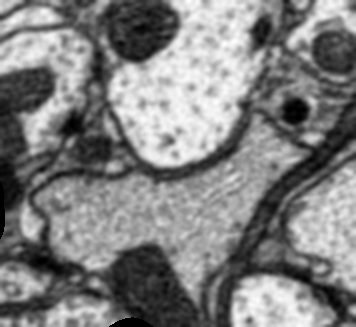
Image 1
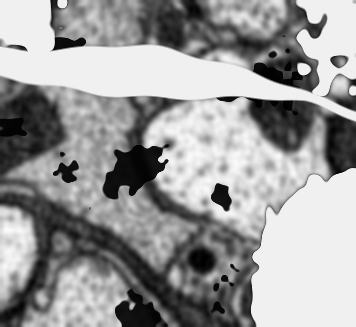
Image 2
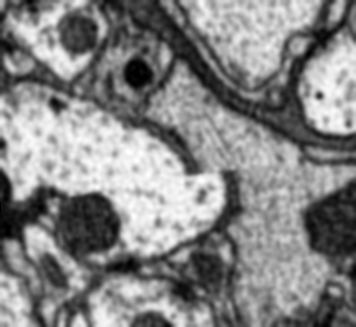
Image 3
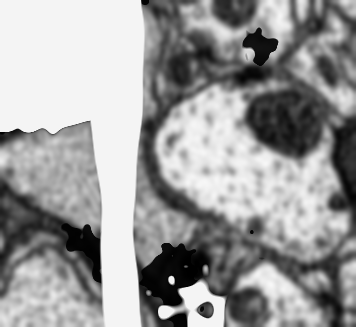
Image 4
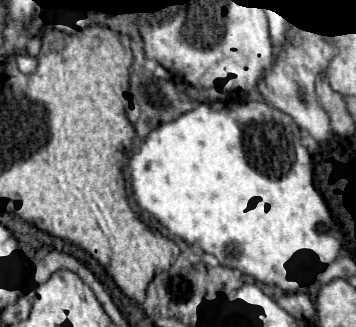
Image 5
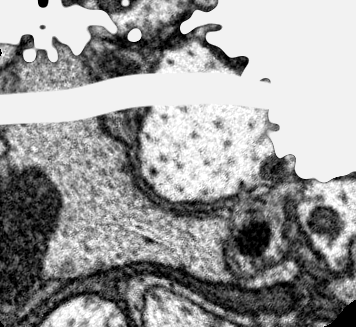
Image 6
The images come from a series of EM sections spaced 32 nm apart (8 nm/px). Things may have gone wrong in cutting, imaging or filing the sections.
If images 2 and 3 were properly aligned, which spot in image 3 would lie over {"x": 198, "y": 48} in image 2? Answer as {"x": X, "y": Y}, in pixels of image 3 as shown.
{"x": 179, "y": 254}

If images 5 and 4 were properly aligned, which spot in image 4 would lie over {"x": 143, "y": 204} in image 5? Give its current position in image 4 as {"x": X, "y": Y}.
{"x": 166, "y": 180}

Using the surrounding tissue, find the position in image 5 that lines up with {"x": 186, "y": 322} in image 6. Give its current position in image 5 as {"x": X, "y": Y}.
{"x": 78, "y": 312}

